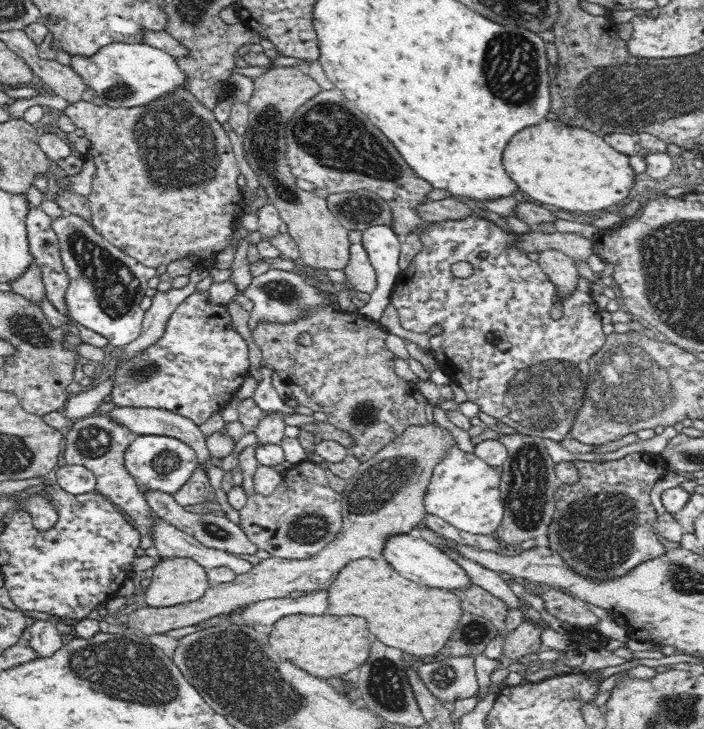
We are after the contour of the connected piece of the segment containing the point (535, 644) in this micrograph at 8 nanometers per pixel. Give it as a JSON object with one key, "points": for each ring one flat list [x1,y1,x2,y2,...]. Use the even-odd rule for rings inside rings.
{"points":[[523,621,518,629,508,632,503,644,503,654,514,661,525,661,527,656,536,653,542,645,541,628]]}

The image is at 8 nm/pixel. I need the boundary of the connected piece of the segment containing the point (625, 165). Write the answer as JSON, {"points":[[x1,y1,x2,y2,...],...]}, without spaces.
{"points":[[560,120,540,122,514,136,506,146,504,166,522,192,542,204,570,212,607,211,622,204,630,196,637,176,626,154,608,146,602,137,582,128,570,128]]}

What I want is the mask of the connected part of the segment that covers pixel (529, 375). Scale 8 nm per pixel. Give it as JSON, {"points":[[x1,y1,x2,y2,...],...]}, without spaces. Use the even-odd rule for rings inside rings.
{"points":[[475,213,465,216,463,219,448,219,440,222,427,223,427,227,420,232,418,235,420,241,422,241,422,250,418,251,418,254,412,259,412,262,398,275,396,286,392,292,390,298,392,305,398,309,398,320,400,324,406,330,412,330,412,332,418,332,418,334,426,334,430,327,434,324,439,324,442,327,440,334,430,337,430,351,432,356,440,364,440,369,450,376,451,380,455,382,460,388,463,388,467,394,467,400,478,404,479,410,493,416,494,418,501,421,501,424,506,426,512,426,516,428,520,434,532,436,550,438,560,443,564,438,569,437,568,432,572,422,576,420,578,412,580,412,580,406,582,406,582,400,585,399,586,386,589,382,589,360,604,346,607,335,602,331,602,316,600,315,599,307,594,303,589,290,589,281,580,276,578,284,576,284,576,290,561,298,557,294,552,281,547,277,547,274,540,268,538,261,531,260,528,258,528,251,516,247,517,234,513,232,506,232,504,228,500,228,494,222,480,218],[480,252,488,252,486,259,482,260,478,258],[456,262,470,262,472,264,474,273,465,279,458,278,452,273,452,264],[560,301,562,303,563,316,558,319,552,319,550,314,550,308,554,302],[502,342,508,342,510,348,508,350,500,350,500,344]]}

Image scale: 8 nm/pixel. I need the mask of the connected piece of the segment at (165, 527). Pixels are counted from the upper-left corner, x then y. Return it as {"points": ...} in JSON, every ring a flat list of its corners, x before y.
{"points":[[156,520,150,536,158,549,158,555,166,558,185,558,195,560,207,570,216,566,228,566,236,575,245,574,253,565,231,553,215,548,208,548,192,535,172,526,164,520]]}

